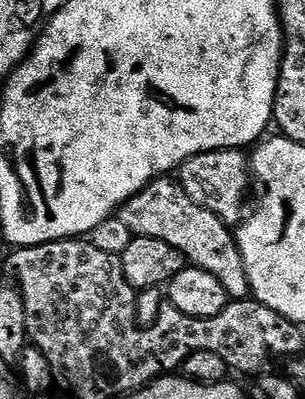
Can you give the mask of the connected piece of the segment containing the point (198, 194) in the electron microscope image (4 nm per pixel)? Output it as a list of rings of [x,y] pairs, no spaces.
[[[221,149],[189,157],[177,170],[176,177],[187,197],[191,197],[197,205],[204,207],[227,225],[234,227],[242,220],[248,205],[246,189],[248,193],[252,185],[248,157],[243,150]]]

